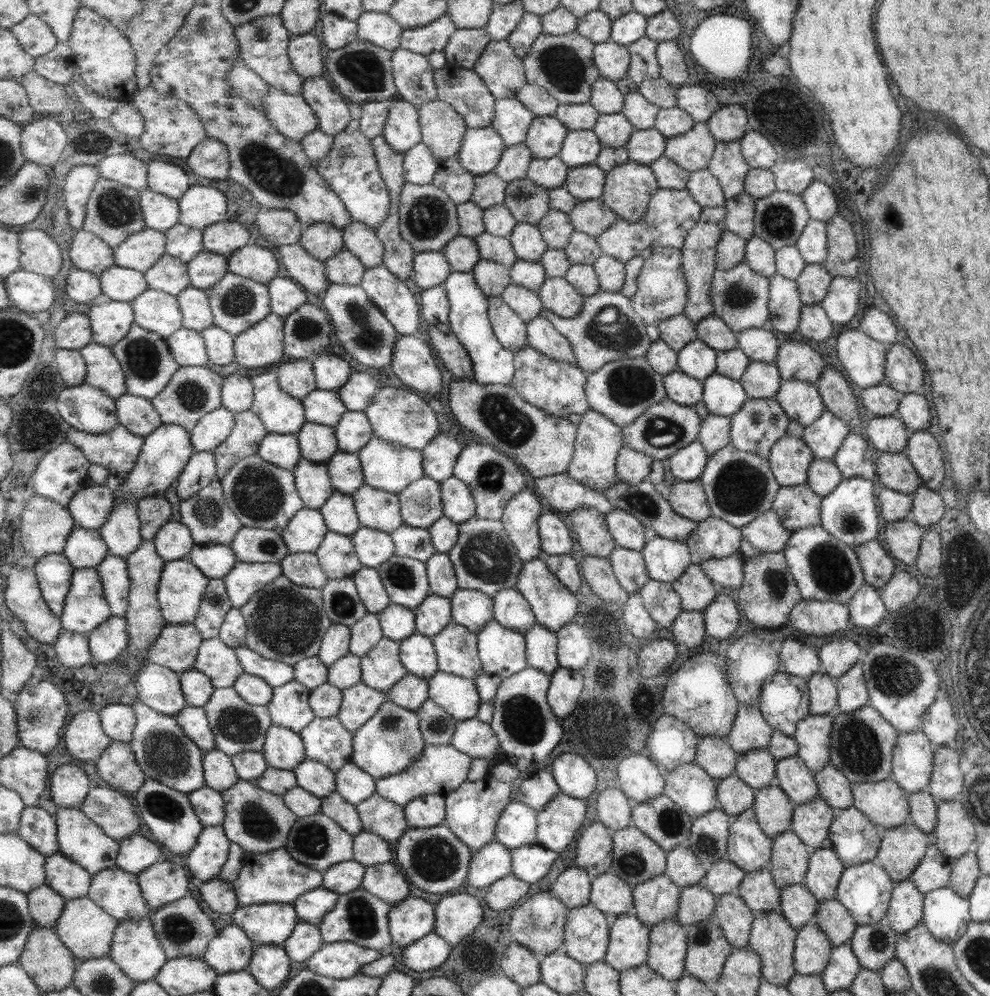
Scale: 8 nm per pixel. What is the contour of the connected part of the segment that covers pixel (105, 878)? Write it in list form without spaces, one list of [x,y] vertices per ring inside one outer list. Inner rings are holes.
[[[118,866],[107,868],[92,876],[89,898],[119,922],[148,917],[151,908],[144,897],[138,874]]]

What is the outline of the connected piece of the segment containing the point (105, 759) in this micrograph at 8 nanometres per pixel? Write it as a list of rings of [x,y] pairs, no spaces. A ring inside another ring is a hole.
[[[113,740],[102,757],[96,761],[101,778],[110,786],[134,795],[148,778],[136,761],[136,753],[130,742]]]

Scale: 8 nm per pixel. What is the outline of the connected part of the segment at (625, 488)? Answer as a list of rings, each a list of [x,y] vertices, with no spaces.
[[[647,479],[641,482],[641,485],[633,487],[627,485],[627,482],[616,481],[615,485],[609,487],[607,491],[603,491],[603,494],[607,496],[609,502],[613,503],[615,508],[629,511],[633,516],[636,516],[644,523],[646,528],[651,530],[653,535],[685,542],[686,539],[696,532],[696,528],[698,524],[700,524],[700,522],[685,518],[675,511],[671,503],[667,499],[665,500],[665,498],[655,490],[653,482]]]

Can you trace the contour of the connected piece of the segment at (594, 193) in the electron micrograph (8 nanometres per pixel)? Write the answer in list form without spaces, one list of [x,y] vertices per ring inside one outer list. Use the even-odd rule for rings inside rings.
[[[595,163],[570,167],[565,187],[579,200],[597,200],[604,196],[607,172]]]

